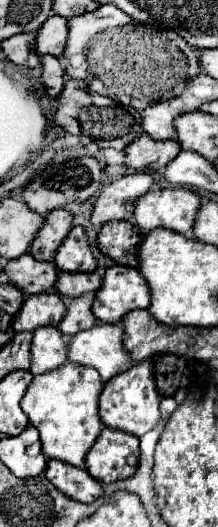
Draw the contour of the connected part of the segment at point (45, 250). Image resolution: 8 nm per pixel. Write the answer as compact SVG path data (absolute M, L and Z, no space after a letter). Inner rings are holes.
M55 209L47 213L45 223L41 225L37 237L33 239L29 253L37 261L53 261L55 251L59 249L59 243L67 237L69 227L73 227L71 219L73 219L71 213L67 213L65 209Z

